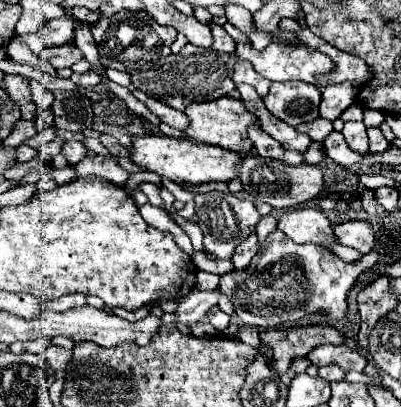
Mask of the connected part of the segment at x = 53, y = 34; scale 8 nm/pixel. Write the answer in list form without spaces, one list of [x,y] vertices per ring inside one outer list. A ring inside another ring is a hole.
[[[59,17],[59,19],[51,19],[45,25],[41,25],[39,31],[29,33],[29,35],[21,35],[21,41],[33,51],[33,53],[41,53],[47,47],[55,47],[55,45],[65,45],[67,41],[73,41],[73,33],[75,27],[71,23],[69,17]]]

